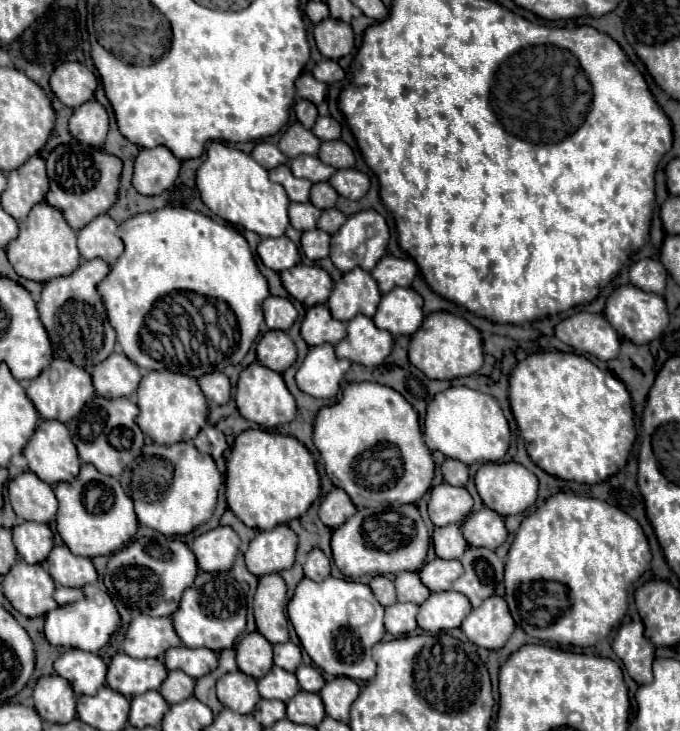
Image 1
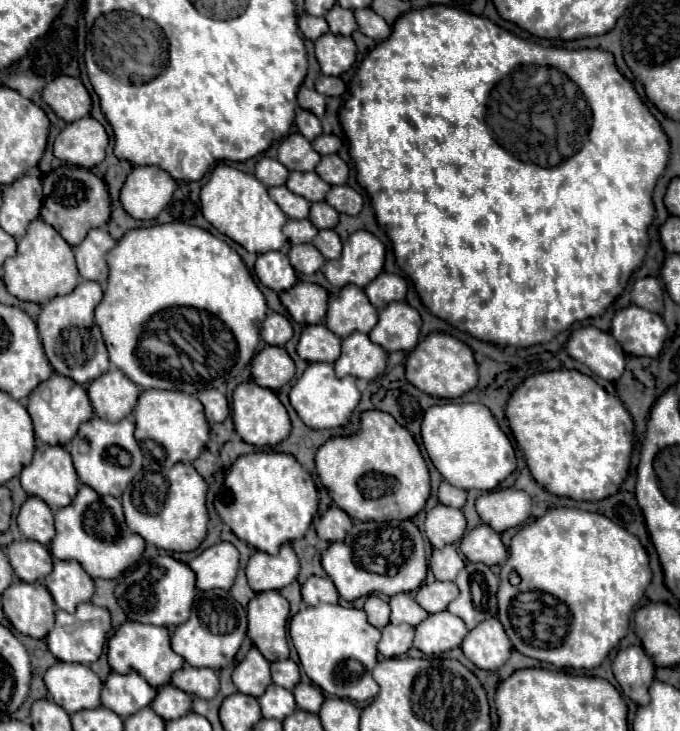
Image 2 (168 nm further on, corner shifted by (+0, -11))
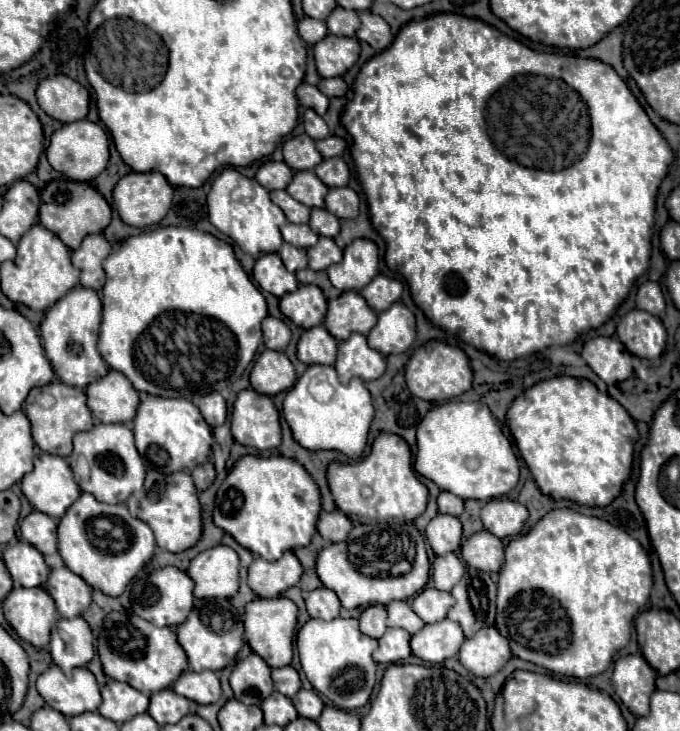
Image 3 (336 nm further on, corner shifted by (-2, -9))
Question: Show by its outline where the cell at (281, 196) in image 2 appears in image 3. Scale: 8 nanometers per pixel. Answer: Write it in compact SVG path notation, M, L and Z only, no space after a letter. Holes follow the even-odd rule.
M275 190L275 192L271 192L271 200L285 212L289 222L293 222L293 224L307 224L309 222L311 208L307 208L301 202L293 200L287 194L287 190Z

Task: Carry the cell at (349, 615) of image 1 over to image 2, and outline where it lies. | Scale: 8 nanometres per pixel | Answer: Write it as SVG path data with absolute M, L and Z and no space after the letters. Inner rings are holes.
M341 604L303 606L291 618L289 634L301 666L315 686L345 700L371 700L377 696L379 686L373 680L373 666L377 662L381 630L367 622L365 610L345 608Z

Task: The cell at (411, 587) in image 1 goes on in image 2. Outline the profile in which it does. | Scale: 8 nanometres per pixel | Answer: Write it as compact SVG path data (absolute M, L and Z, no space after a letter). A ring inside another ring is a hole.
M403 592L403 594L395 594L389 600L391 606L391 622L393 624L413 624L417 626L421 620L425 620L425 616L429 616L429 612L425 612L413 598L413 594Z

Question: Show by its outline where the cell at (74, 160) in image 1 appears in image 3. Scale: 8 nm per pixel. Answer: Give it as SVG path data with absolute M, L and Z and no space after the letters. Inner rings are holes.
M59 178L49 182L41 190L39 224L51 230L55 236L59 236L59 240L71 250L77 250L87 234L103 232L109 222L111 222L111 208L91 184L67 182L67 178Z

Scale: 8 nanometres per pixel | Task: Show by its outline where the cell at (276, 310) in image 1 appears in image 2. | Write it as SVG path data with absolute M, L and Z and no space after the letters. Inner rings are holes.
M269 310L267 318L263 320L263 326L261 326L261 338L273 346L285 346L291 336L293 336L293 328L291 328L289 320L283 314Z

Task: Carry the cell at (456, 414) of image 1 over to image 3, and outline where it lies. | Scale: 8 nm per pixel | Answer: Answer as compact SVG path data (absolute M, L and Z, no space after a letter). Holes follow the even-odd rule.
M453 400L431 408L417 426L415 470L427 480L433 480L439 490L463 500L503 498L519 482L519 462L513 446L483 402Z

